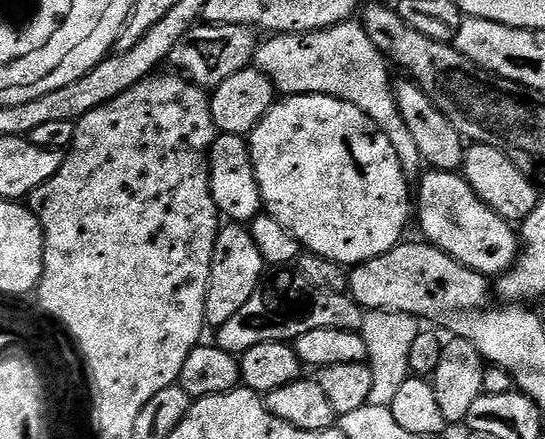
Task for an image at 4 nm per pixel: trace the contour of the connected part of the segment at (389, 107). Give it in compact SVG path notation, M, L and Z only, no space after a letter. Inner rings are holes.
M345 22L317 32L272 34L267 39L265 44L263 41L257 47L254 64L270 77L277 93L283 94L285 97L333 96L342 102L350 102L350 106L358 106L358 110L362 110L362 114L370 117L380 127L382 134L386 134L386 138L390 138L390 146L394 146L394 150L398 150L398 158L402 162L405 176L412 178L421 171L422 161L418 154L418 145L414 142L414 137L410 134L410 129L406 126L406 121L398 110L394 79L392 80L391 74L388 73L389 61L384 53L376 49L374 42L370 42L363 23Z

